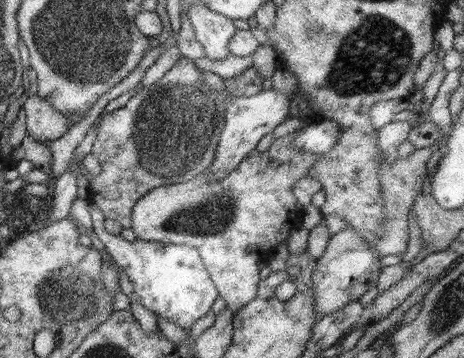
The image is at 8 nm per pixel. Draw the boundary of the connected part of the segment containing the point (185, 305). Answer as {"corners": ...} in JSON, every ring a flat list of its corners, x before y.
{"corners":[[88,201,88,212,91,215,91,231,103,243,103,251,114,263,123,269,133,287,133,300,155,316,167,318,169,322,188,331,196,320,209,312,217,298,209,273,203,267,198,251,193,246,144,242,135,239,132,242,108,234,104,230,104,216,97,204]]}

